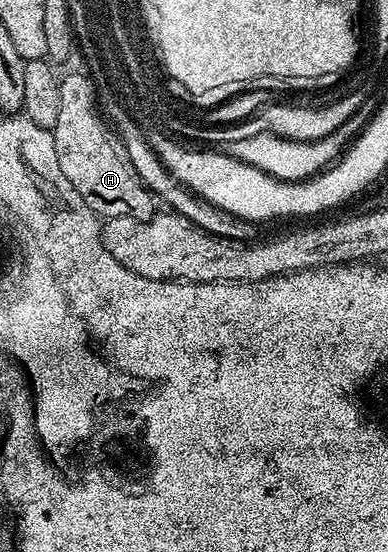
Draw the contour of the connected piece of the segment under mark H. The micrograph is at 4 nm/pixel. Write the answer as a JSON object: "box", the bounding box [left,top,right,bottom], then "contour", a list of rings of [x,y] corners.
{"box":[53,73,157,222],"contour":[[[86,73],[63,74],[59,80],[59,97],[57,124],[53,131],[55,135],[55,159],[65,172],[65,180],[81,192],[81,200],[93,208],[93,212],[98,214],[100,219],[106,220],[117,216],[129,216],[144,222],[157,213],[157,198],[152,193],[150,187],[143,182],[143,178],[134,168],[133,160],[129,158],[129,152],[125,144],[113,129],[111,122],[103,115],[99,107],[99,100],[96,95],[95,84]]]}

